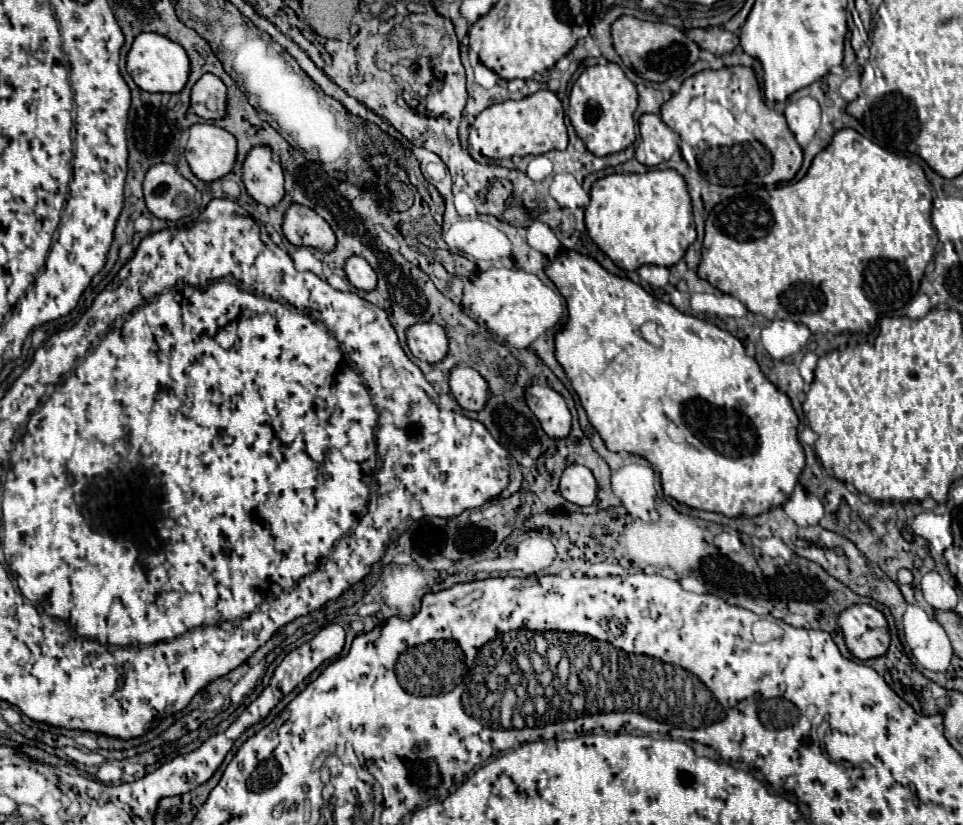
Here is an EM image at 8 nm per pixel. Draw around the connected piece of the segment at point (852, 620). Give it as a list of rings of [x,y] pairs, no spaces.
[[[854,604],[838,614],[838,626],[852,656],[860,660],[886,654],[890,646],[888,622],[870,604]]]

